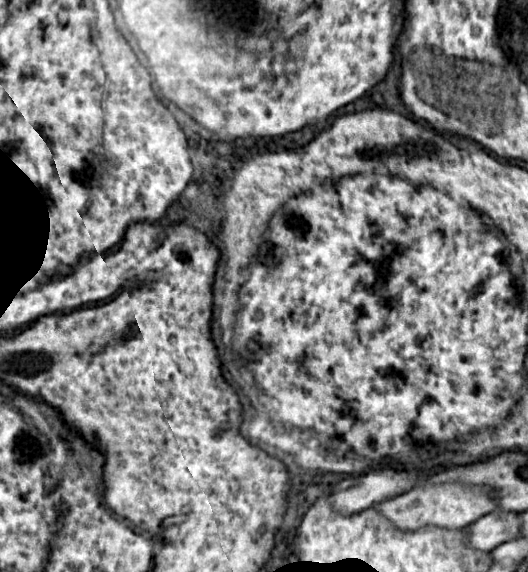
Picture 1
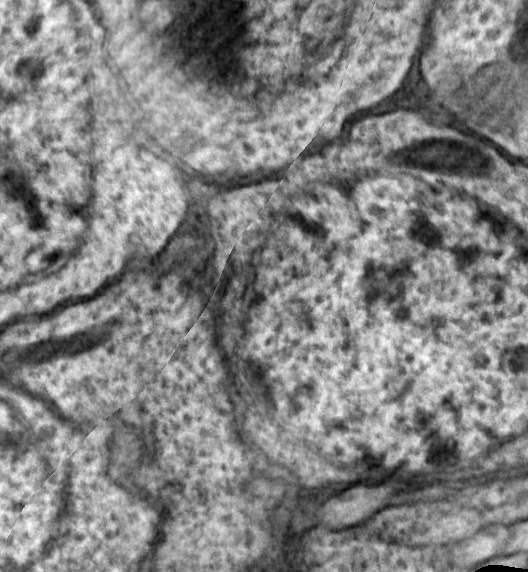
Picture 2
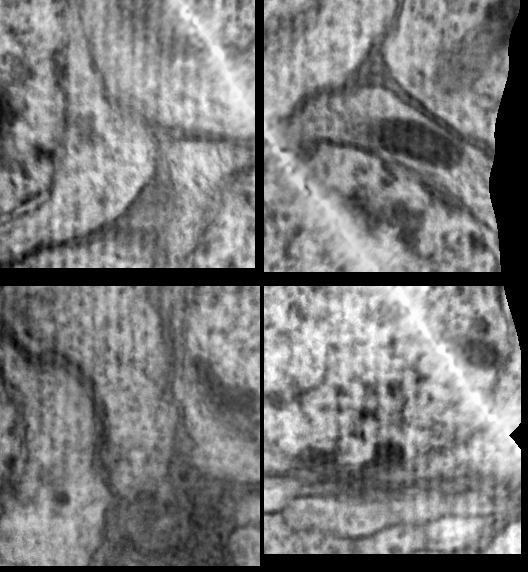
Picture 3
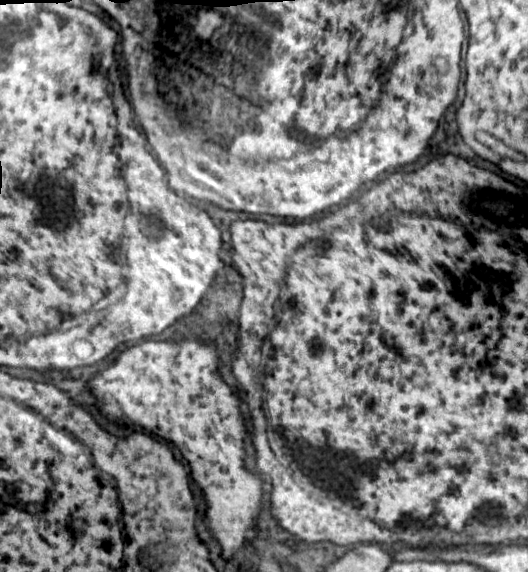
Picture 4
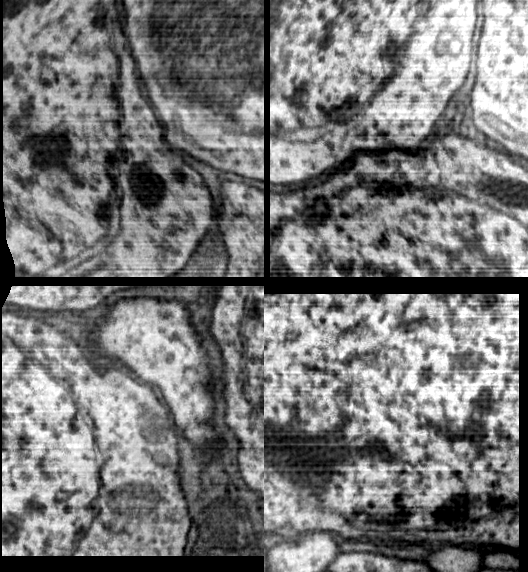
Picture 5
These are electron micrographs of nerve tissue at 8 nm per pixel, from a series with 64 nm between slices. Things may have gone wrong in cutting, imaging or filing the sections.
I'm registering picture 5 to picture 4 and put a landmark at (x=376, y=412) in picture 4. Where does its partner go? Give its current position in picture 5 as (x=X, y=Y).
(x=347, y=399)

